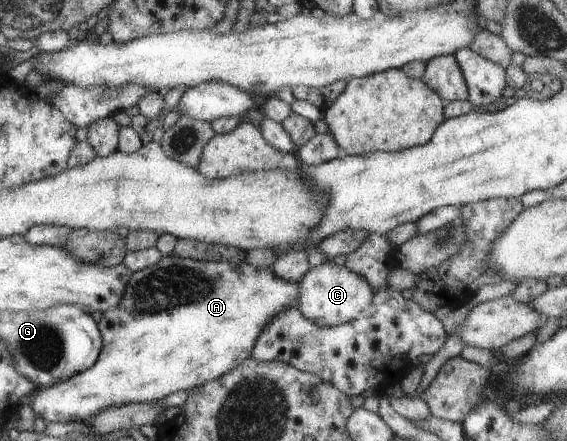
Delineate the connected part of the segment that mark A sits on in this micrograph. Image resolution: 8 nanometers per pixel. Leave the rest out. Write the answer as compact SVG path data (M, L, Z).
M163 255L152 266L132 272L125 285L125 295L113 310L101 313L97 323L102 348L97 361L65 381L48 388L37 388L29 397L34 418L48 423L83 421L105 407L127 403L145 403L173 393L199 387L233 369L250 357L253 342L263 327L281 309L297 307L297 283L281 281L270 268L253 267L245 262L197 261Z

